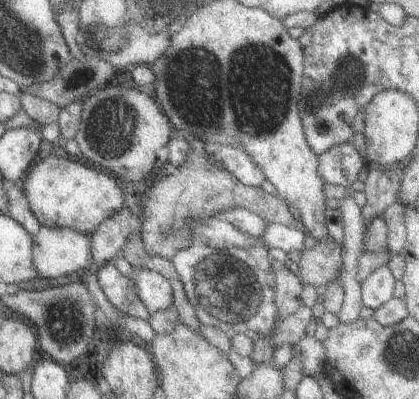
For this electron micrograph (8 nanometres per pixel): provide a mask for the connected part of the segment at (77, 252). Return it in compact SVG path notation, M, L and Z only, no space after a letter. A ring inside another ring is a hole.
M40 227L32 236L32 267L41 278L57 278L60 275L75 276L86 268L92 268L90 262L90 236L73 229L61 227Z

